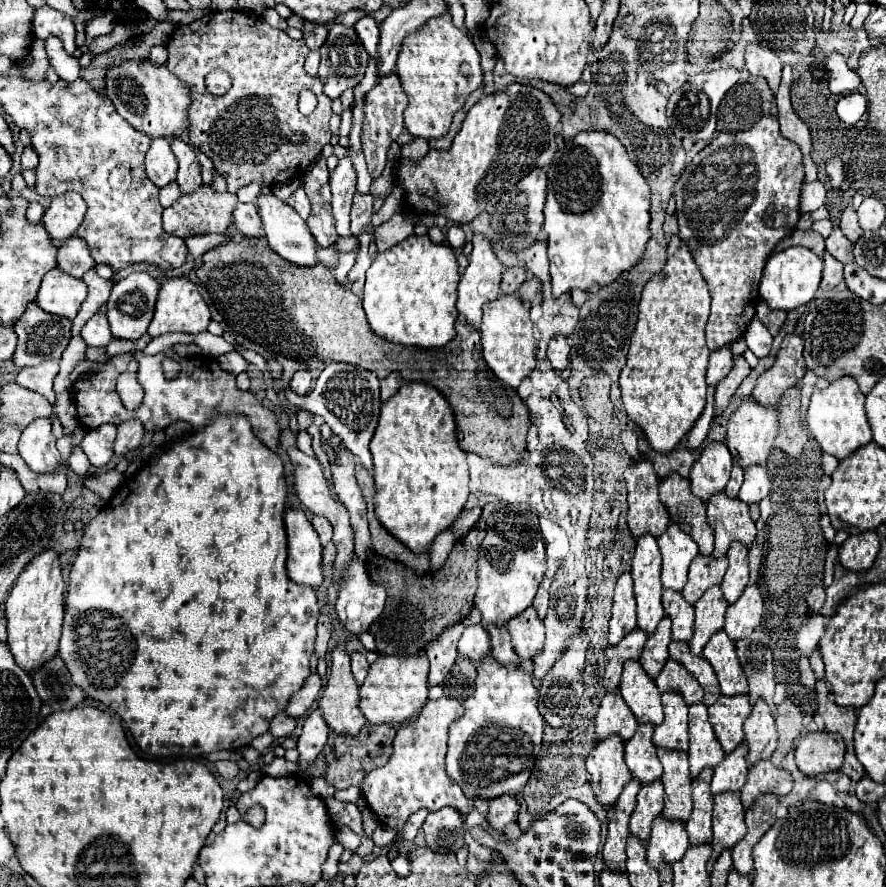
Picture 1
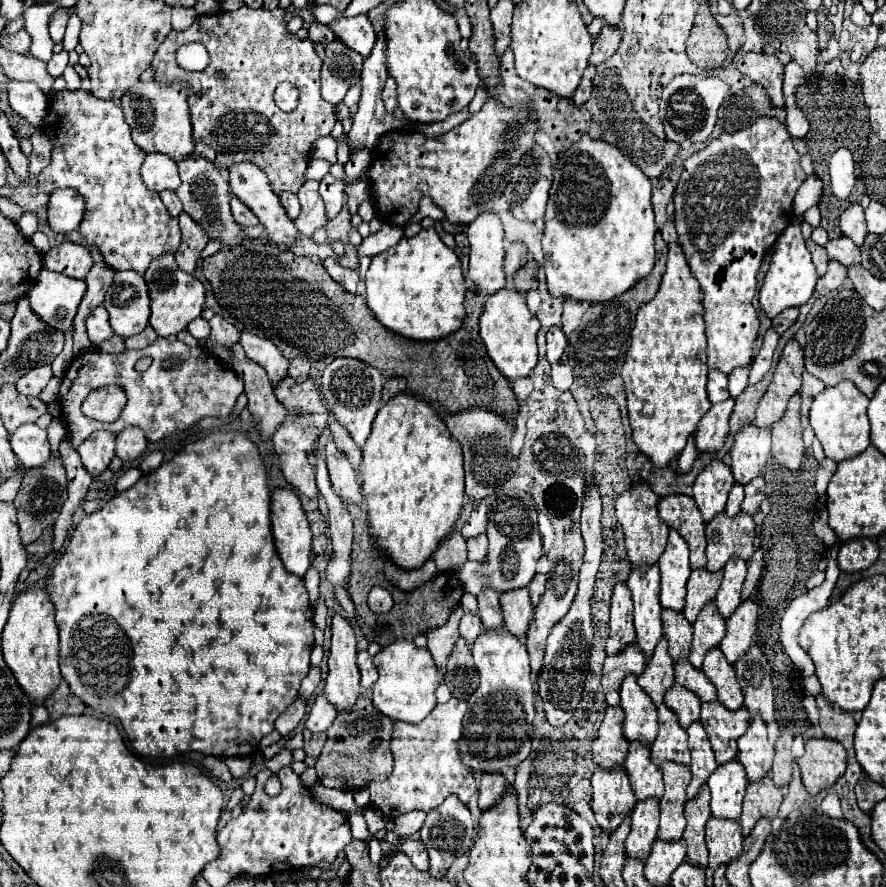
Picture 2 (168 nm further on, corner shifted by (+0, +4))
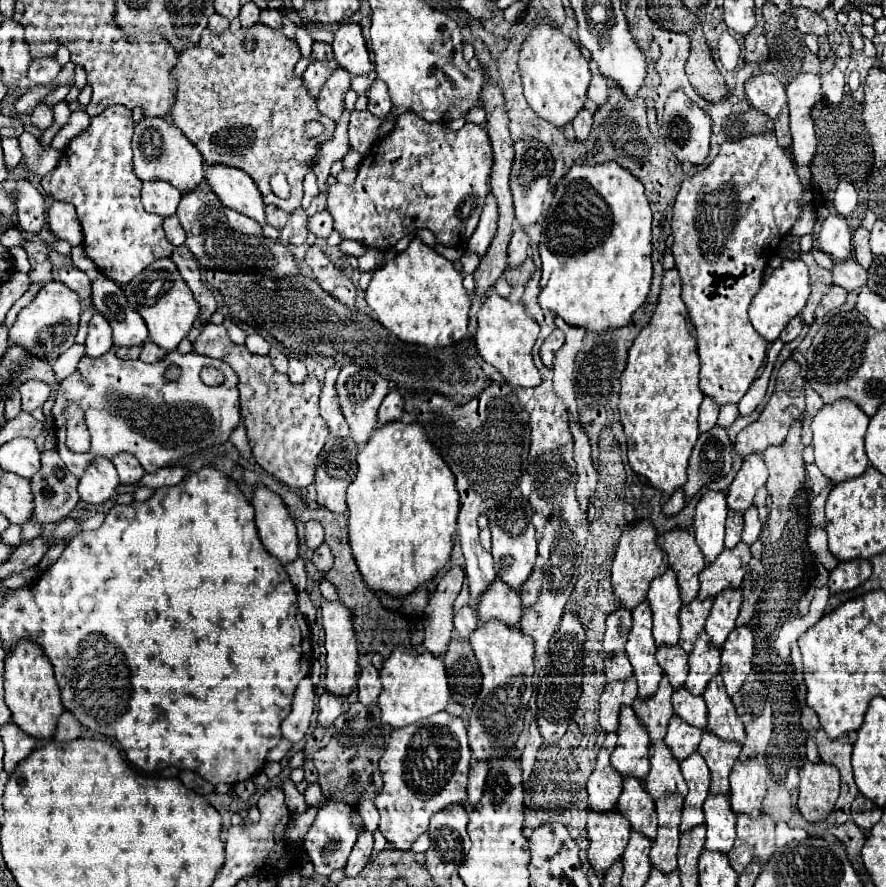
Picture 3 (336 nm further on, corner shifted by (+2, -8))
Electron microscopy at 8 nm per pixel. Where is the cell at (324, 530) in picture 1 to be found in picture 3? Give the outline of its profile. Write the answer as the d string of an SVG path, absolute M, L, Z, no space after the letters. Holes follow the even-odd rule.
M308 521L306 523L306 545L308 549L316 549L324 541L324 527L318 521Z

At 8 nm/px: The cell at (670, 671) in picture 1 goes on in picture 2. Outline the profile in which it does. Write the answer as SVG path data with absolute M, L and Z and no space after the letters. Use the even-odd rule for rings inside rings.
M674 683L670 689L666 689L664 703L668 703L668 707L678 715L678 721L680 725L684 725L684 729L692 721L700 719L700 699L696 697L696 693L690 693L680 683Z

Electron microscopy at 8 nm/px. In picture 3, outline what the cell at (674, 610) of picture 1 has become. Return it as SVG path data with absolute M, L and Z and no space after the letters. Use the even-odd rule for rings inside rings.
M674 645L670 649L658 649L656 661L662 669L662 673L668 677L670 685L674 689L682 689L686 675L688 675L688 655L682 647Z

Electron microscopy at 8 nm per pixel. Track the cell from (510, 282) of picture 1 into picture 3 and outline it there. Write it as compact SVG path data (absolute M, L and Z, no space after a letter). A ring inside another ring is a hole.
M516 225L510 241L510 249L508 249L508 263L520 265L520 261L526 261L526 259L528 259L528 235L520 225Z

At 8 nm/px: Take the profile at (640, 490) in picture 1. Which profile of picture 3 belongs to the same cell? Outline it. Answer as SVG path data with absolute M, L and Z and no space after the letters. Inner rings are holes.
M646 521L628 525L620 537L620 543L618 543L618 549L614 555L614 563L612 563L612 577L610 577L612 591L614 591L614 597L618 599L620 607L630 609L630 611L636 609L646 599L652 579L664 575L666 569L668 569L666 553L662 553L662 549L658 549L654 529L650 529L650 525L646 525Z

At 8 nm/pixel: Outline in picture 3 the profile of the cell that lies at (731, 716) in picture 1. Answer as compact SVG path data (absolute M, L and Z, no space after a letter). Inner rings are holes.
M706 729L702 731L702 741L698 747L698 753L704 757L708 769L710 769L710 793L714 795L726 795L730 785L728 785L728 775L738 761L742 745L734 745L730 741L718 741L718 737L710 737Z

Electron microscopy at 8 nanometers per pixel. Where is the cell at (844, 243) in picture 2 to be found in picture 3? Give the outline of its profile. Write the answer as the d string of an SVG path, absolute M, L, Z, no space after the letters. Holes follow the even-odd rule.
M854 259L836 263L832 273L834 273L834 285L844 287L848 293L854 293L860 287L864 287L866 279L868 279L868 271L862 265L858 265L858 261L854 261Z

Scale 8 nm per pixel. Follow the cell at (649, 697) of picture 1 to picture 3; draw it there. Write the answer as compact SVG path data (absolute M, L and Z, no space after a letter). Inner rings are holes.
M622 707L620 711L620 727L618 727L618 745L610 757L612 767L622 777L636 777L644 781L648 775L648 747L650 739L646 739L646 729L642 729L640 721L632 707Z

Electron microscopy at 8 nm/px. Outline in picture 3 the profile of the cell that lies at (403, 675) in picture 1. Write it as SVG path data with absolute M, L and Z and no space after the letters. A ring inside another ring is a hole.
M396 647L394 653L384 661L380 671L384 691L378 697L382 709L382 721L394 729L406 727L418 719L430 717L438 711L444 711L450 699L450 687L446 669L440 657L430 655L428 651L416 653L412 647Z

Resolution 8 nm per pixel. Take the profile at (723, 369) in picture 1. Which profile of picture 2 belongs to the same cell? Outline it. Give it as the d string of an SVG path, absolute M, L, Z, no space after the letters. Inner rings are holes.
M710 369L708 373L708 399L710 403L720 403L728 399L728 377L720 369Z

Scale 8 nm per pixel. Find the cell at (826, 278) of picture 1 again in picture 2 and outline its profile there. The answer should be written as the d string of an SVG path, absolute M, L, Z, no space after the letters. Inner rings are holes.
M828 261L828 271L818 279L818 285L816 285L816 291L818 295L828 295L830 291L834 289L840 289L842 283L846 279L846 269L842 263L836 263L836 261Z

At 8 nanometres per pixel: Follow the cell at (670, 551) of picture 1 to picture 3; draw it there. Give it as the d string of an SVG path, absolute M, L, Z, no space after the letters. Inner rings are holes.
M668 569L662 577L656 577L648 591L648 603L654 617L654 641L660 645L676 645L680 637L678 613L682 607L678 583L674 571Z

